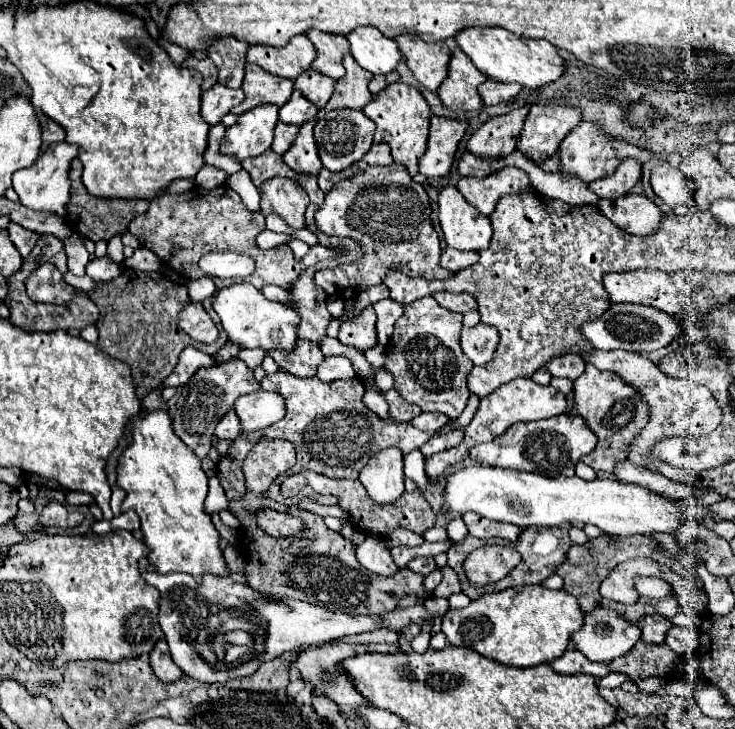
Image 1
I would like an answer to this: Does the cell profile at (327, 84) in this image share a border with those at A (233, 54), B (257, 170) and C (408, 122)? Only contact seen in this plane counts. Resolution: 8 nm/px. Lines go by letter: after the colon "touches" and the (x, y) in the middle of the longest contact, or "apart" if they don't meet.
A: apart
B: apart
C: apart

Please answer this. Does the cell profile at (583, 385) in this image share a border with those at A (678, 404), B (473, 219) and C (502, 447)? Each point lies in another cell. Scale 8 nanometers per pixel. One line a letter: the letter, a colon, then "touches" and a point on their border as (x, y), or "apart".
A: touches (637, 390)
B: apart
C: touches (589, 428)

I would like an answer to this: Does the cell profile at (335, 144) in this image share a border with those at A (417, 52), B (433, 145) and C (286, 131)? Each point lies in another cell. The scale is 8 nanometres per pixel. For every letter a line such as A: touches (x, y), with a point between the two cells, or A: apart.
A: apart
B: apart
C: apart

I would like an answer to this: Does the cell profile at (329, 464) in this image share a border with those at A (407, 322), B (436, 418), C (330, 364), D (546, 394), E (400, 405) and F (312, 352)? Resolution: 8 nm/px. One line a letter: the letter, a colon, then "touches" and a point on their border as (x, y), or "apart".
A: touches (463, 409)
B: touches (427, 431)
C: touches (334, 379)
D: touches (473, 415)
E: touches (399, 422)
F: touches (296, 375)

